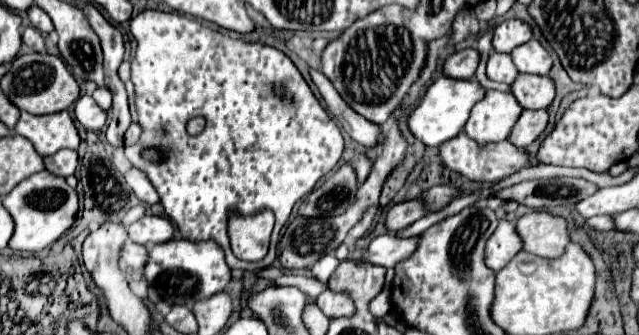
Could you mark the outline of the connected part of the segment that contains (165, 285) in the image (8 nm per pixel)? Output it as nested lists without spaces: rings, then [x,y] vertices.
[[[170,239],[166,243],[150,245],[148,247],[148,261],[144,265],[144,279],[148,281],[148,299],[152,303],[164,301],[168,305],[194,305],[194,301],[202,301],[206,297],[212,297],[218,291],[224,291],[224,287],[230,283],[230,267],[224,261],[224,253],[218,243],[214,241],[200,241],[192,243],[186,239]]]

